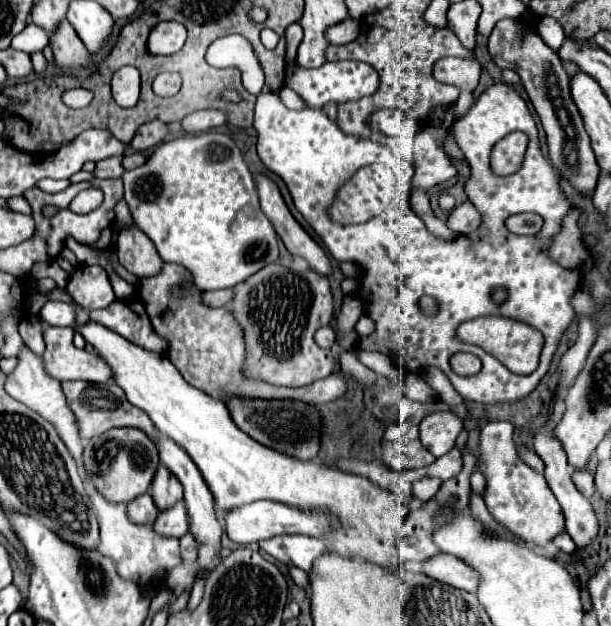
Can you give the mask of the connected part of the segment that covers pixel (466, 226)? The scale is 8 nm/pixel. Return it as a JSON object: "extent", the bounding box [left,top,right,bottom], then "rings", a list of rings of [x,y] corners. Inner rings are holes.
{"extent":[446,202,482,234],"rings":[[[464,202],[462,206],[458,206],[456,210],[450,210],[446,226],[456,234],[466,234],[478,228],[478,224],[482,224],[482,214],[472,206],[472,202]]]}

